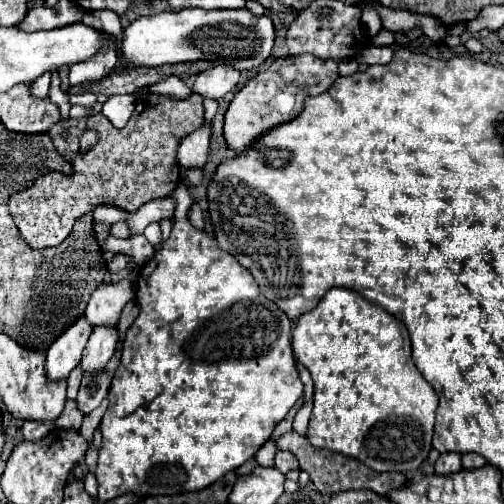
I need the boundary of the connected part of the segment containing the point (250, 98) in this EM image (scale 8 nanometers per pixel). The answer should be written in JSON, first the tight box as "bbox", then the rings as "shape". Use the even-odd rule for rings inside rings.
{"bbox":[224,53,338,153],"shape":[[[310,53],[274,61],[266,71],[252,77],[230,101],[228,111],[224,115],[226,145],[236,153],[246,153],[246,149],[254,145],[254,141],[258,141],[262,133],[298,117],[298,113],[302,113],[304,99],[308,95],[324,93],[336,81],[336,77],[338,77],[336,61],[320,59]]]}

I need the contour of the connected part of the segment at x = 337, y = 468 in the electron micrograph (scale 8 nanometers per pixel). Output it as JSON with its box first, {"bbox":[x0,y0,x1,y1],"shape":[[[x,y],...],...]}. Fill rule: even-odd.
{"bbox":[278,433,408,495],"shape":[[[284,433],[280,439],[278,439],[278,449],[286,449],[286,451],[292,451],[300,463],[300,469],[306,471],[312,479],[312,483],[316,485],[316,489],[324,495],[332,495],[332,493],[338,493],[338,491],[350,491],[350,489],[370,489],[378,495],[388,495],[394,487],[402,487],[402,483],[406,483],[408,479],[402,475],[402,473],[378,473],[378,471],[372,471],[370,467],[362,465],[358,459],[352,459],[352,457],[346,457],[342,453],[334,453],[334,451],[328,451],[328,449],[316,449],[304,435],[298,435],[298,433]]]}

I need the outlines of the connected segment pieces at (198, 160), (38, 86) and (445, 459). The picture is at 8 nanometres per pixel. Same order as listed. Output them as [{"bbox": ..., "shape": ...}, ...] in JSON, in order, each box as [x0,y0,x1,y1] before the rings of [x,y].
[{"bbox":[178,123,210,168],"shape":[[[206,123],[202,129],[190,133],[182,139],[178,147],[178,161],[184,168],[203,168],[207,162],[210,144],[210,123]]]},{"bbox":[32,73,50,97],"shape":[[[44,73],[44,75],[32,85],[32,91],[36,93],[36,97],[46,97],[46,95],[48,95],[48,87],[50,87],[50,73]]]},{"bbox":[436,453,462,475],"shape":[[[442,453],[436,461],[436,473],[438,475],[450,475],[450,473],[456,473],[458,469],[462,469],[460,465],[460,455],[458,453]]]}]

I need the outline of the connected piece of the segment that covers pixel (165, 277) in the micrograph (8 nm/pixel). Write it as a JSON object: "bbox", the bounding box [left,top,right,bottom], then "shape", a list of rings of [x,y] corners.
{"bbox":[96,185,304,503],"shape":[[[178,185],[174,195],[176,195],[178,205],[176,205],[176,213],[174,213],[176,221],[174,221],[172,233],[170,233],[168,241],[164,243],[162,251],[158,251],[138,273],[136,301],[140,303],[140,315],[126,333],[126,341],[122,347],[122,361],[114,373],[114,381],[112,381],[110,393],[108,393],[110,405],[100,423],[102,445],[100,445],[96,477],[98,477],[98,499],[104,503],[122,493],[128,493],[128,491],[142,493],[148,497],[148,495],[174,495],[174,493],[206,489],[210,483],[218,481],[224,473],[238,469],[244,461],[252,459],[256,455],[256,451],[272,435],[274,427],[286,417],[286,413],[296,405],[296,401],[304,393],[304,385],[302,385],[296,365],[294,365],[294,353],[290,349],[292,321],[286,317],[284,311],[280,311],[272,301],[268,301],[262,295],[262,291],[256,285],[250,271],[244,269],[234,255],[220,249],[214,237],[210,237],[204,231],[190,225],[190,221],[186,219],[186,213],[190,207],[188,189],[184,185]]]}

